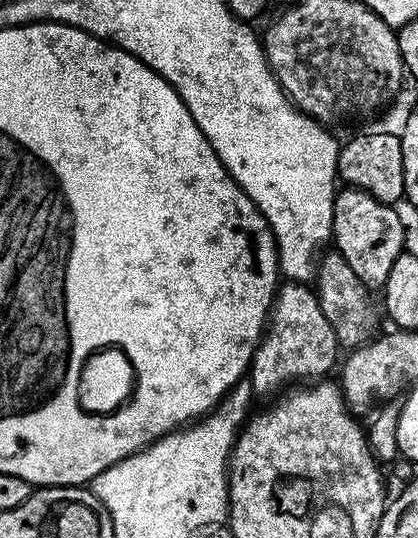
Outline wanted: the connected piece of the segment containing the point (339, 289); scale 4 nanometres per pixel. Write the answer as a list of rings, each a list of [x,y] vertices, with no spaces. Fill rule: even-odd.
[[[328,252],[319,258],[314,274],[316,297],[320,301],[322,315],[326,315],[330,327],[334,327],[337,346],[356,347],[373,340],[377,332],[376,309],[372,306],[370,297],[372,295],[368,286],[362,283],[362,279],[358,279],[358,274],[352,270],[350,263],[346,263],[342,254]]]

